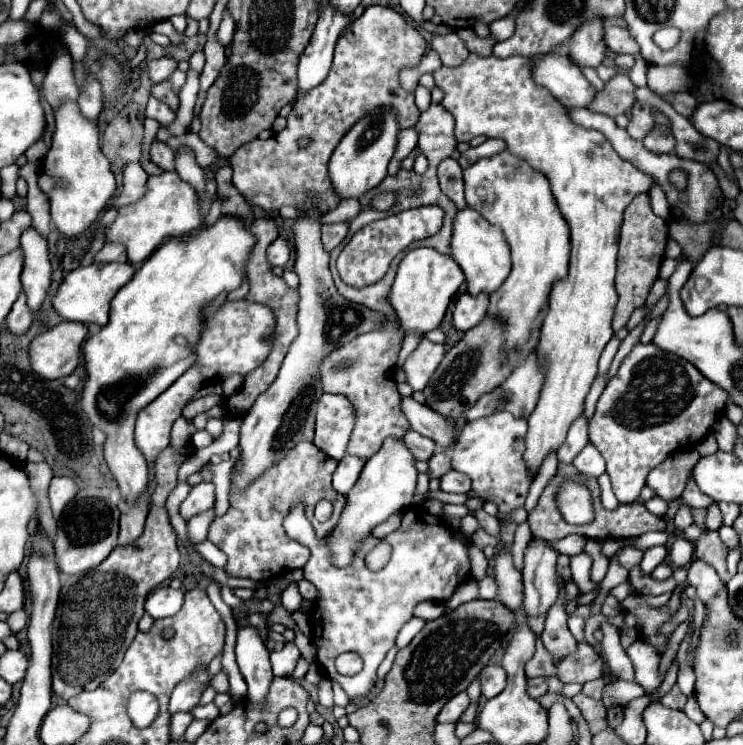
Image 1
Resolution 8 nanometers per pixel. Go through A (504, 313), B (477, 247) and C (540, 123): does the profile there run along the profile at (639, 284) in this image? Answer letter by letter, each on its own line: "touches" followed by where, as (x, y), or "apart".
A: apart
B: apart
C: touches (621, 225)

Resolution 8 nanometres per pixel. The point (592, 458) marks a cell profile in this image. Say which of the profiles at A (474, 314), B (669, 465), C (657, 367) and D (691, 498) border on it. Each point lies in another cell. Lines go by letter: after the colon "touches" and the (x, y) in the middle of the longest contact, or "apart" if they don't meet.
A: apart
B: apart
C: touches (600, 455)
D: apart

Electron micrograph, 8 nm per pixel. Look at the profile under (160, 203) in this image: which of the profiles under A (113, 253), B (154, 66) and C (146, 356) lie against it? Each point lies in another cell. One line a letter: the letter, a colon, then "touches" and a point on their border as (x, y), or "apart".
A: touches (123, 244)
B: apart
C: touches (160, 245)

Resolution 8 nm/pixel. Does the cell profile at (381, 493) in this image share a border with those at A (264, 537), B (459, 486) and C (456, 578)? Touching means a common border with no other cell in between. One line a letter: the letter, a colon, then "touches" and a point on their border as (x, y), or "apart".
A: touches (341, 513)
B: apart
C: touches (351, 557)

